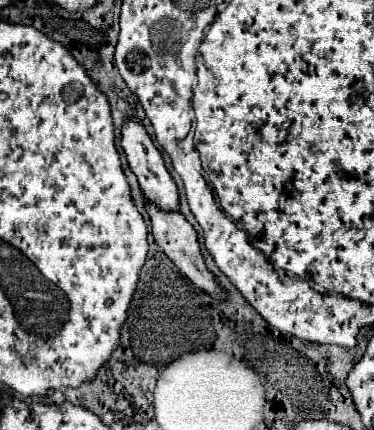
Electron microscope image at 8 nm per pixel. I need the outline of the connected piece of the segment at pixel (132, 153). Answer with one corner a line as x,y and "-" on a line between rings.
128,120
122,128
122,148
124,148
124,154
128,158
128,164
132,168
132,172
136,174
138,182
140,182
140,190
144,194
144,198
148,202
154,202
156,206
162,206
162,210
180,210
178,206
178,190
176,190
176,184
170,176
170,172
166,170
166,164
162,160
162,154
158,152
158,148
154,146
154,142
150,140
148,132
144,130
144,126
138,122
138,120

